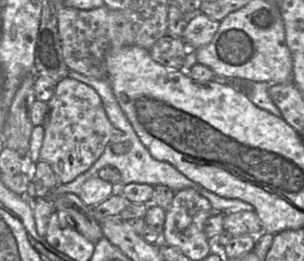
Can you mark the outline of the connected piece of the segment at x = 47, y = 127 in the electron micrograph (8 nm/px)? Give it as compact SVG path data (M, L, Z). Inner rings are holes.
M69 77L57 83L53 96L47 102L42 127L44 140L40 160L50 165L60 184L70 183L89 170L103 154L112 134L112 125L98 93Z

